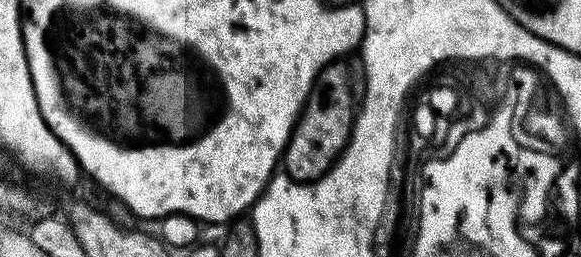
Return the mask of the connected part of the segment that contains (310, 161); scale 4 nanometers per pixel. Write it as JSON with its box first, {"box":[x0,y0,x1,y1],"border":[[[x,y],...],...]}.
{"box":[284,63,356,183],"border":[[[342,63],[326,65],[318,73],[298,121],[290,133],[284,154],[284,169],[293,181],[313,183],[335,168],[334,161],[343,156],[352,130],[356,125],[356,104],[350,90],[350,73]]]}

